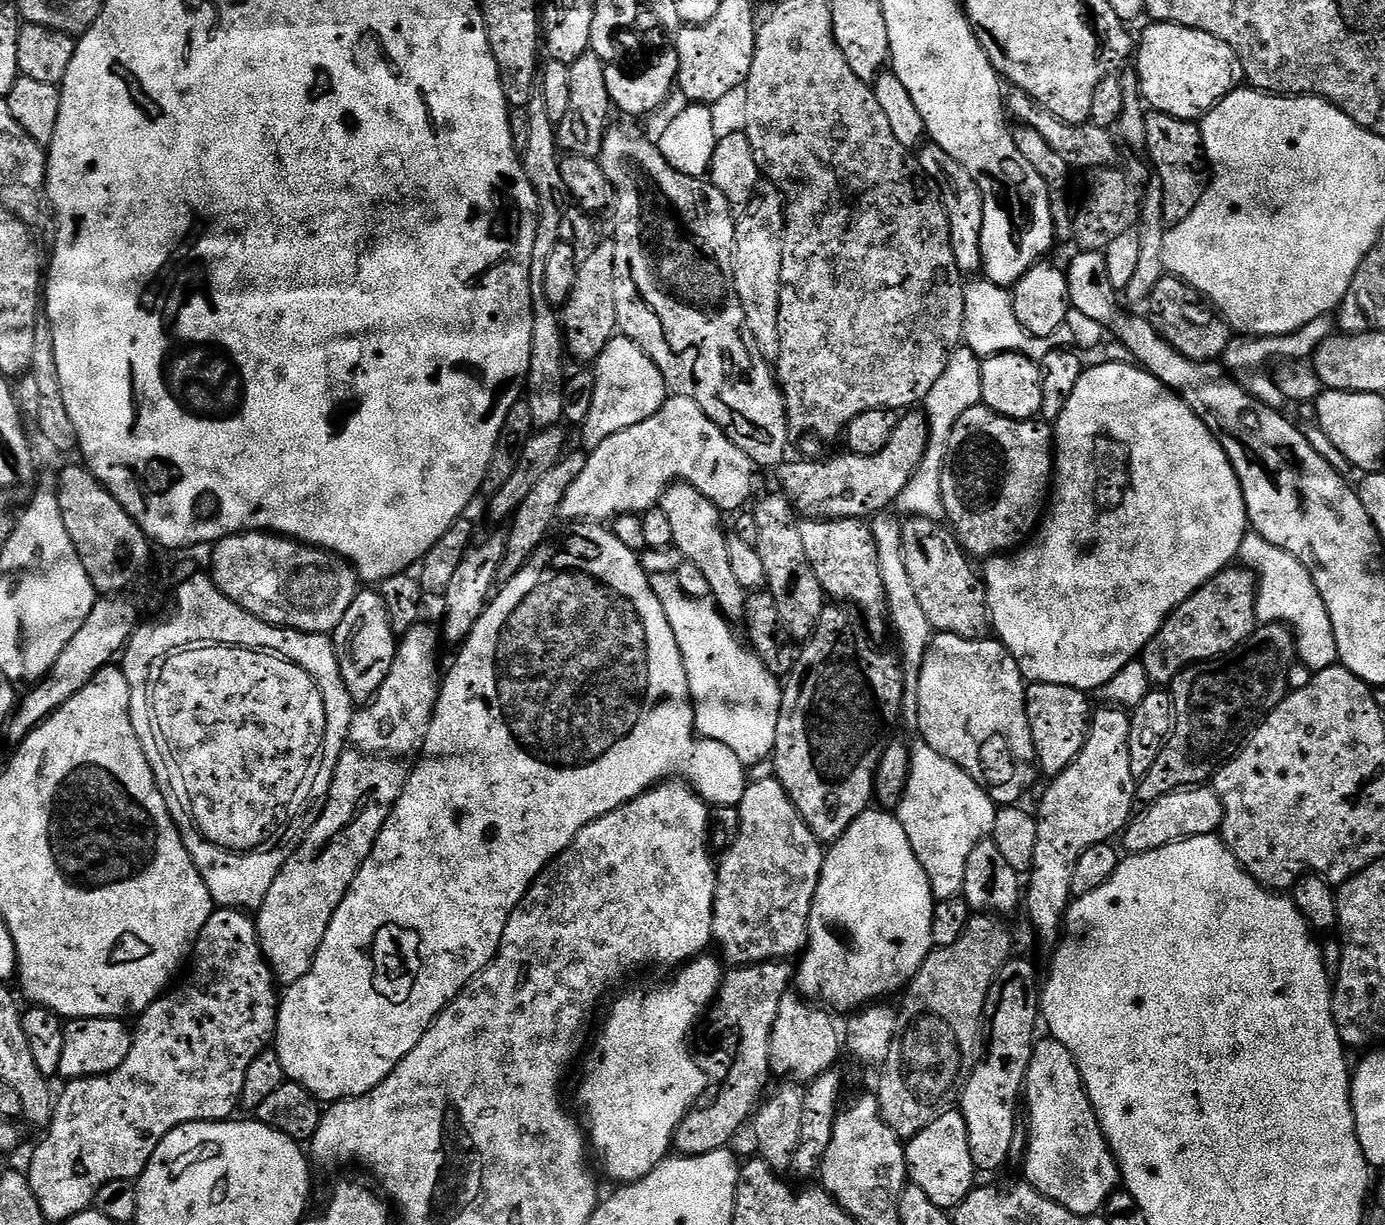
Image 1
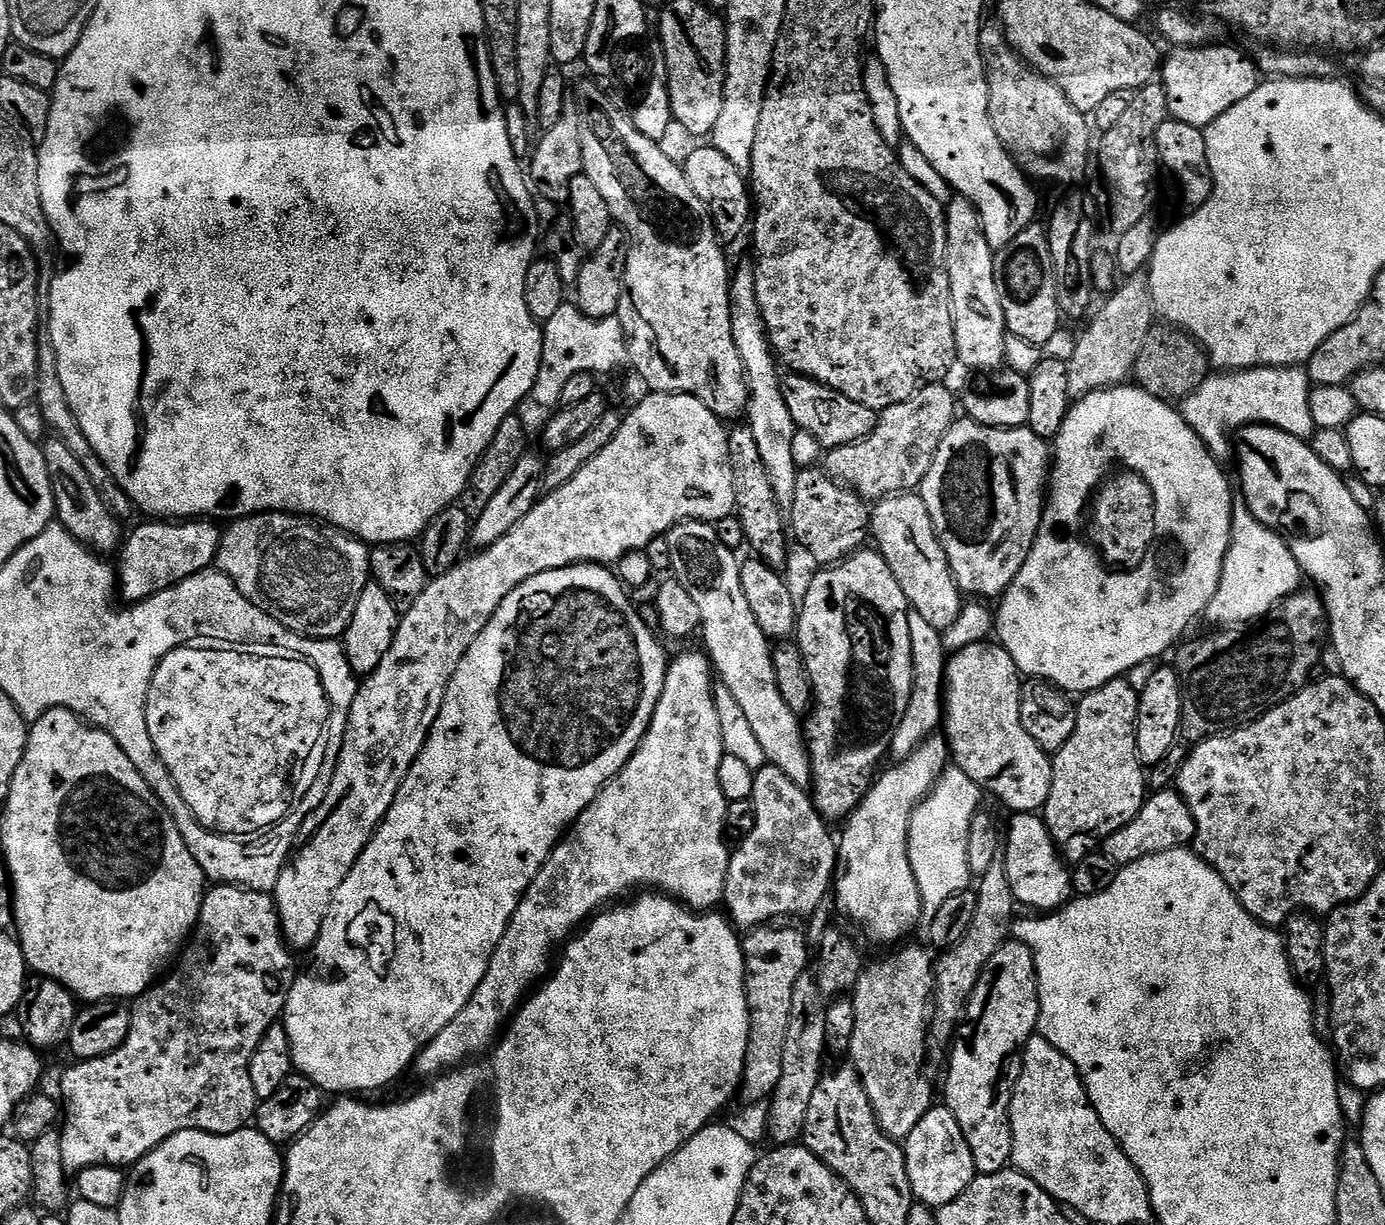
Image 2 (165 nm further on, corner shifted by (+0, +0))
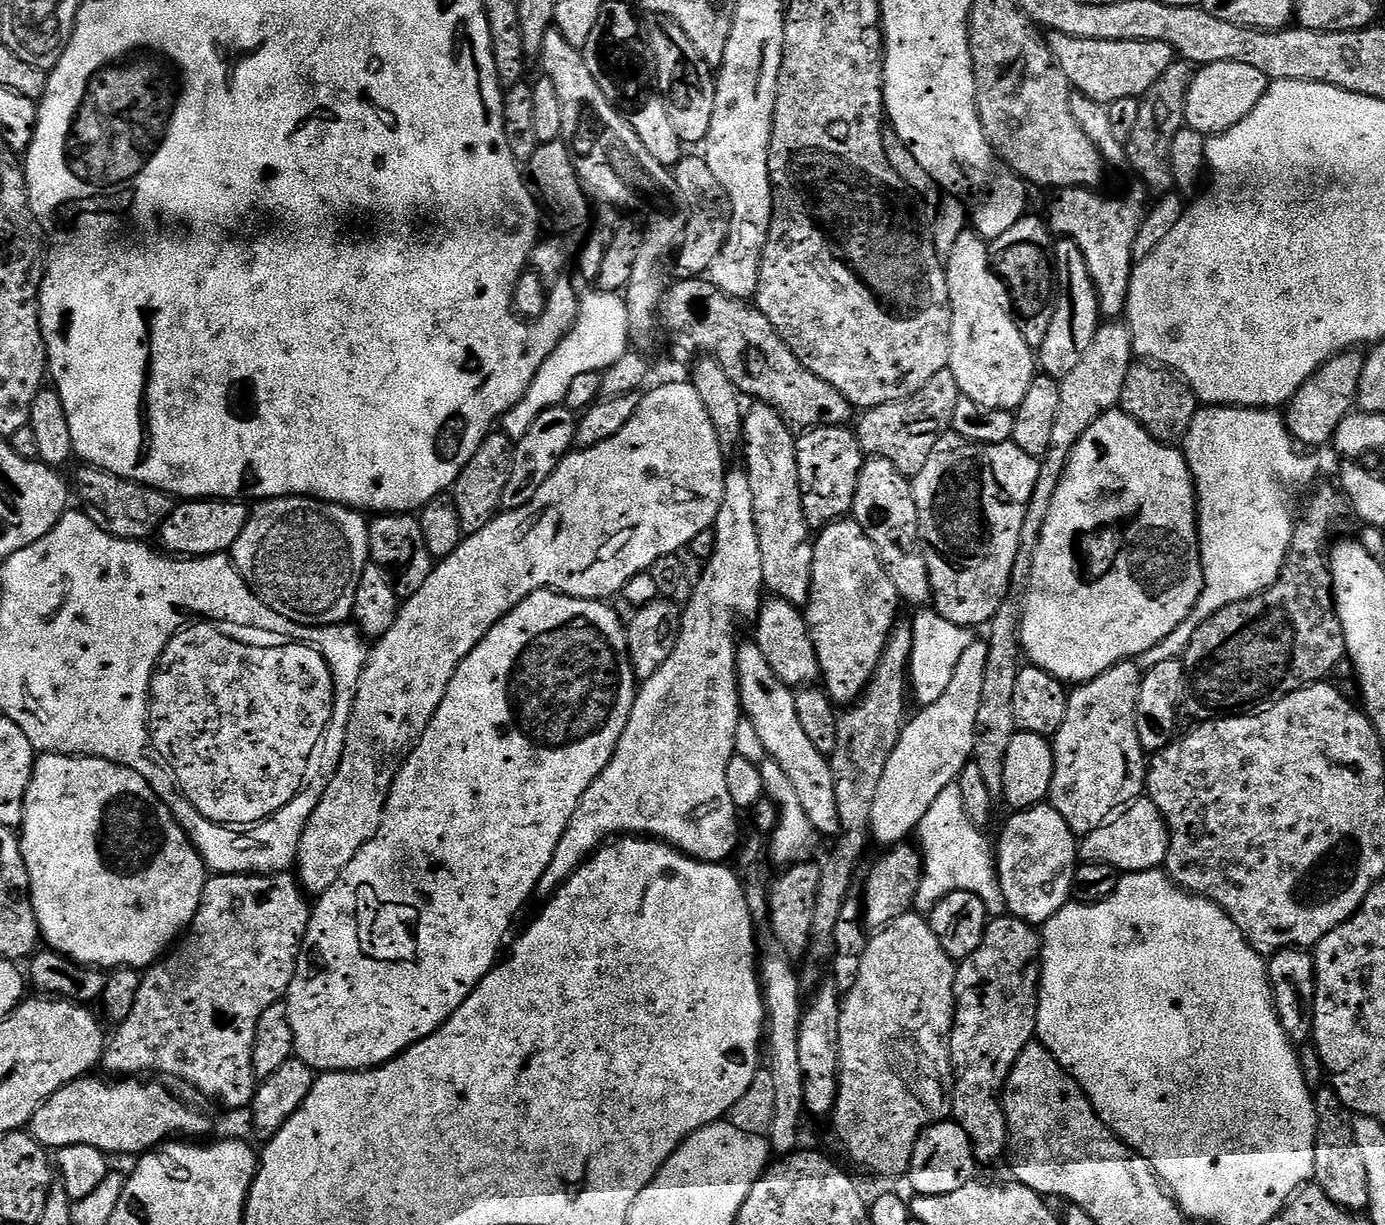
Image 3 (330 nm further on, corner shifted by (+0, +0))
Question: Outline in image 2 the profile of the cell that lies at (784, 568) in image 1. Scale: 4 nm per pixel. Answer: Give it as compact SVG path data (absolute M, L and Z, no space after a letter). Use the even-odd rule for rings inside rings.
M740 422L740 425L734 427L728 433L728 453L730 454L730 470L734 470L734 498L736 499L735 515L742 522L744 539L747 547L753 548L755 555L767 564L781 566L788 560L788 546L784 538L786 536L786 520L780 514L782 506L777 503L774 490L770 486L770 480L766 478L766 468L762 463L762 454L758 451L758 442L754 442L754 430L748 427L747 423Z

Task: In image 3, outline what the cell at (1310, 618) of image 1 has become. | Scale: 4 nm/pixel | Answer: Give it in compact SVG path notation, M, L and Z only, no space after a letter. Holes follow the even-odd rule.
M1201 407L1194 414L1194 422L1190 422L1190 430L1185 434L1182 441L1182 451L1188 463L1188 469L1192 471L1192 480L1196 483L1198 523L1200 526L1200 557L1202 558L1202 570L1204 571L1204 589L1200 595L1200 600L1196 603L1196 608L1188 615L1186 622L1182 622L1182 626L1178 626L1178 630L1174 630L1174 634L1166 634L1166 638L1162 638L1162 642L1158 642L1158 646L1146 650L1146 654L1139 656L1138 663L1141 673L1150 671L1154 666L1159 666L1161 662L1181 659L1184 653L1187 652L1190 642L1198 630L1198 626L1202 626L1202 622L1206 622L1211 616L1216 616L1218 610L1222 610L1234 602L1242 602L1246 598L1258 595L1259 592L1264 592L1274 583L1282 570L1282 566L1286 562L1286 554L1290 550L1290 542L1292 541L1292 526L1294 523L1294 512L1293 516L1291 512L1292 495L1294 495L1303 484L1310 483L1316 476L1316 460L1312 457L1315 455L1305 454L1301 451L1296 441L1293 440L1292 436L1288 433L1287 419L1285 419L1279 411L1270 408Z

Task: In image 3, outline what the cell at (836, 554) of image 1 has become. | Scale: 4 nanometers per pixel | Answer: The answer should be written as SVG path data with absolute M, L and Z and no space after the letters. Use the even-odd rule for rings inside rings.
M843 424L801 431L796 436L796 457L802 510L809 529L819 530L836 520L845 519L854 506L858 474L866 459L855 431Z

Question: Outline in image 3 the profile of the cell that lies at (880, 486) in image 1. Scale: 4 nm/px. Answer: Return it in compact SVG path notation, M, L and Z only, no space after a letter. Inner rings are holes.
M947 370L934 374L930 382L918 394L905 400L883 404L877 408L869 408L863 413L860 425L854 431L860 448L869 457L877 460L889 460L909 478L915 478L926 466L934 446L952 427L954 406L960 401L960 387L954 382L954 374Z

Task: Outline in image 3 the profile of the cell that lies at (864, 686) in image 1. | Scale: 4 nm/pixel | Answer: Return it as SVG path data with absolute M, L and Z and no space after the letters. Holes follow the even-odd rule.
M855 518L836 520L819 529L812 546L812 585L803 613L820 663L822 684L833 704L851 706L860 699L878 666L888 635L898 623L896 611L899 608L902 608L902 601L898 590L894 590L894 582L890 582L882 566L874 542L866 538L866 530L858 526Z

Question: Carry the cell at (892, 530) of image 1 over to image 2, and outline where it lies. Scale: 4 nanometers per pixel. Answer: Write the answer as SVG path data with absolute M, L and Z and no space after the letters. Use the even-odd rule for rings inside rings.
M909 613L907 622L910 627L911 644L911 696L900 721L893 728L889 757L893 763L900 763L917 748L921 741L935 733L942 720L943 677L946 663L946 650L941 631L930 626L921 615Z

